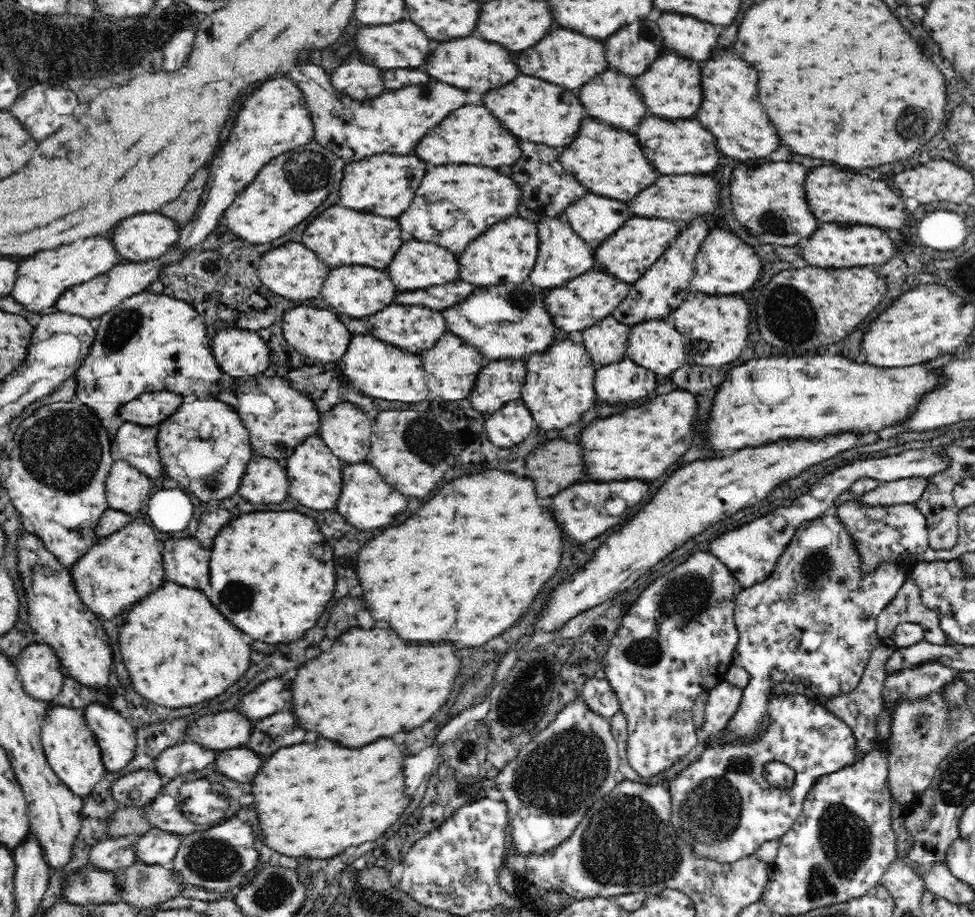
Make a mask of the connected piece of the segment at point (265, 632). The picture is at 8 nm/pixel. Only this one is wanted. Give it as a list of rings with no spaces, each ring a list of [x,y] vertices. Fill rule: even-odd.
[[[250,512],[238,516],[218,532],[210,558],[210,588],[204,590],[204,594],[236,628],[260,642],[276,644],[302,638],[306,630],[316,626],[334,592],[332,550],[316,522],[300,512]],[[314,544],[326,550],[322,558],[314,556]]]

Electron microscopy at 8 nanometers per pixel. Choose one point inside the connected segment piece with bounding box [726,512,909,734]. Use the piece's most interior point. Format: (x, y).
(816, 589)

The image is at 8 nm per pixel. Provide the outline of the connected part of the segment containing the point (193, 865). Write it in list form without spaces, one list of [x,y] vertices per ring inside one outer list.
[[[226,818],[214,827],[181,836],[171,868],[181,876],[184,885],[192,884],[200,889],[224,892],[226,888],[238,886],[246,872],[256,868],[259,854],[254,848],[254,832],[248,824],[238,818]]]

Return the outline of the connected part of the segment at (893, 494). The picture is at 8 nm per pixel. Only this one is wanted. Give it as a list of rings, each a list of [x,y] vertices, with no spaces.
[[[922,477],[880,483],[877,488],[862,495],[860,501],[867,505],[914,504],[918,498],[922,498],[928,484],[927,478]]]

